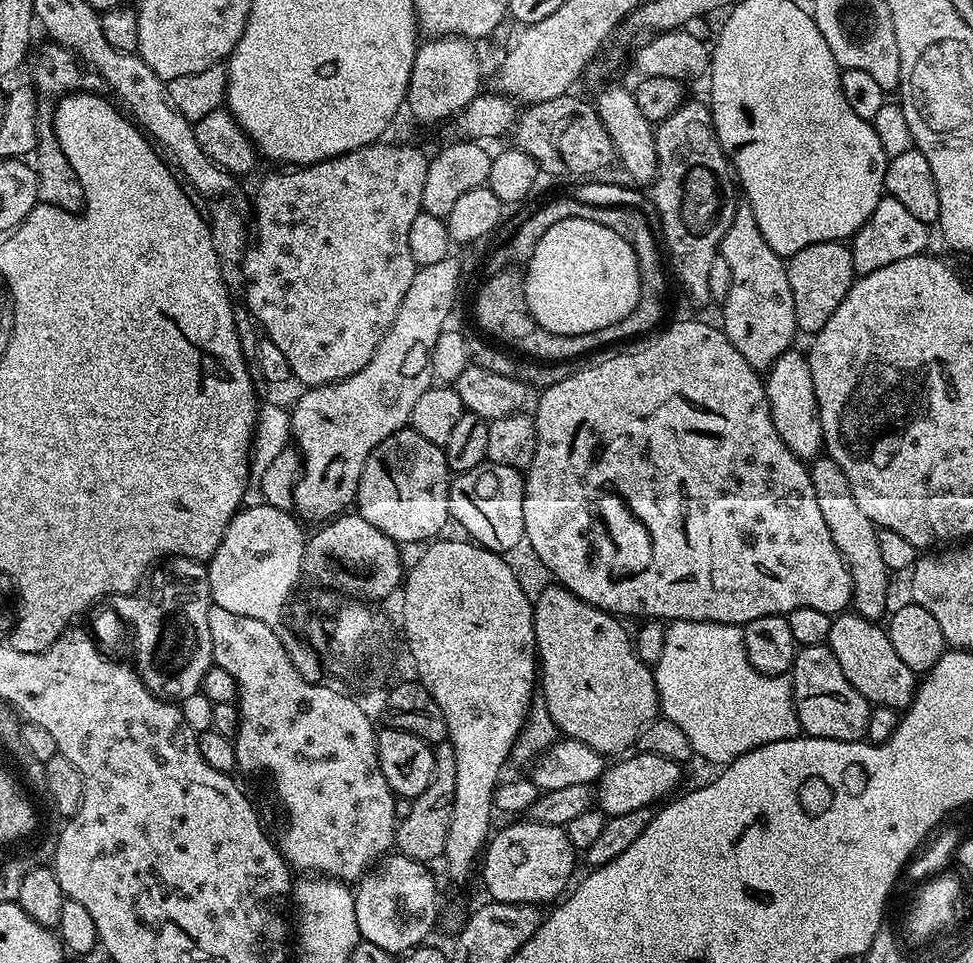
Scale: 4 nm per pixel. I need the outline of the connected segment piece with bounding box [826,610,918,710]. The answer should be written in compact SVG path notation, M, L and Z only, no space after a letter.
M845 610L833 619L826 643L834 658L838 658L838 666L842 666L842 674L846 674L850 686L866 697L869 705L881 704L904 710L912 703L918 687L917 673L912 672L902 658L898 658L894 646L890 646L887 631L877 621Z

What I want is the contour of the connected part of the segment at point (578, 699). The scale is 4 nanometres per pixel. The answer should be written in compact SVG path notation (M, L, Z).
M555 582L534 596L532 621L536 635L538 657L538 688L544 696L542 703L550 710L557 729L567 739L586 742L600 753L624 754L635 745L640 730L657 719L660 695L656 689L653 669L638 658L630 632L610 612L604 612L577 598L573 592Z

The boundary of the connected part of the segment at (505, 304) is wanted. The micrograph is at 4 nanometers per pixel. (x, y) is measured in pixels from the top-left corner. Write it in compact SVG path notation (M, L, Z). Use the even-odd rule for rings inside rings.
M566 194L558 197L557 200L548 200L541 208L534 209L517 226L516 233L501 248L496 248L489 254L488 268L496 273L477 290L472 312L476 315L477 326L485 332L481 333L513 353L525 352L523 354L525 357L545 364L563 360L576 361L580 356L587 356L588 353L596 352L599 348L613 346L612 344L618 343L619 340L628 340L631 336L642 335L643 332L651 333L657 327L655 324L664 316L664 295L668 292L668 280L664 277L660 256L662 260L662 248L658 243L657 233L652 232L650 223L641 209L632 208L630 205L592 206L576 200L572 194ZM566 218L586 218L614 230L618 238L626 238L626 242L630 242L638 261L640 275L638 306L630 310L630 314L622 318L622 322L614 322L614 326L606 326L590 334L554 334L538 326L538 322L526 306L523 275L519 271L516 273L512 268L504 268L507 264L523 265L527 262L534 254L534 246L538 246L542 234L546 234L546 230L550 230L550 226L554 226L557 222L566 222Z

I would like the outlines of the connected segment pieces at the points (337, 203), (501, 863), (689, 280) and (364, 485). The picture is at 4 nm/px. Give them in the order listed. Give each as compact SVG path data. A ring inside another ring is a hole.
M377 142L368 144L353 152L334 156L320 164L305 164L291 170L276 170L260 184L256 192L256 245L254 243L244 253L242 261L242 277L244 276L244 300L252 311L252 316L264 327L263 335L286 354L286 362L290 362L293 377L301 380L308 388L317 388L320 384L337 384L339 380L350 378L350 374L358 374L366 362L378 350L378 342L390 330L394 322L394 314L398 314L398 306L402 306L402 298L406 298L406 290L410 282L414 282L417 265L410 254L410 222L418 218L422 210L422 186L426 186L426 170L429 157L423 156L408 142Z
M531 818L525 820L525 824L506 825L489 839L482 853L484 888L493 901L544 906L547 900L563 897L573 883L572 871L576 868L578 852L564 828Z
M685 99L684 103L678 106L678 110L670 114L670 118L661 120L655 125L654 131L658 170L656 179L650 185L650 191L652 191L650 200L661 216L662 244L666 249L667 259L668 256L672 259L672 268L676 271L685 294L700 304L709 303L710 262L714 262L714 258L720 251L720 243L722 238L726 238L726 230L734 220L738 203L738 188L734 183L734 172L718 142L712 125L712 110L705 101L703 104L700 100Z
M409 426L390 434L390 438L379 444L370 454L370 458L366 458L362 466L362 478L358 478L358 494L354 501L354 508L359 516L370 522L370 526L382 530L382 534L386 534L399 545L423 540L431 542L443 533L440 531L447 524L450 524L452 482L453 477L449 473L448 459L443 447L430 442L427 438L422 438L422 434L418 434Z

